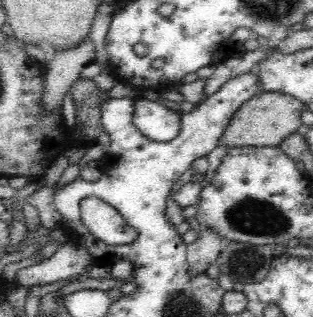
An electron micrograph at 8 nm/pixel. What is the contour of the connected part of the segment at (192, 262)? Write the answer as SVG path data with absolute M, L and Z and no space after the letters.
M197 221L191 225L191 228L196 229L200 237L196 242L187 245L186 264L188 264L188 274L197 276L204 274L212 263L217 263L224 241L221 241L218 234L212 234L210 228L200 228Z

